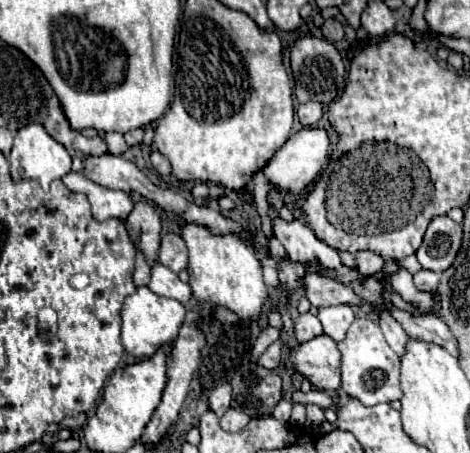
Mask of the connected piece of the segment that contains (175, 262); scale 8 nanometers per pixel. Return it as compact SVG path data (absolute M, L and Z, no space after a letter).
M169 233L161 239L159 263L169 267L173 273L179 273L187 267L187 247L177 233Z

